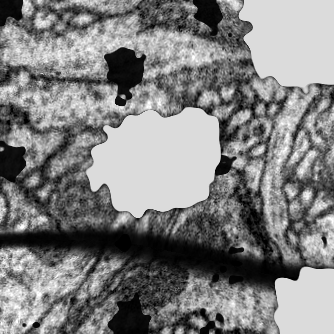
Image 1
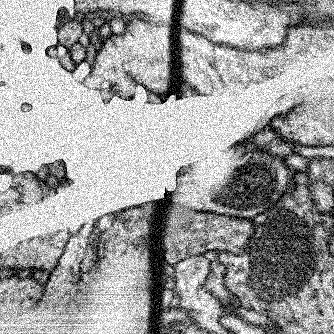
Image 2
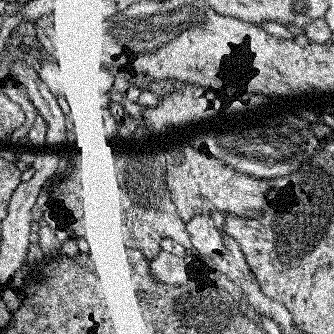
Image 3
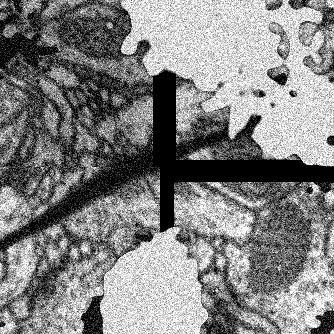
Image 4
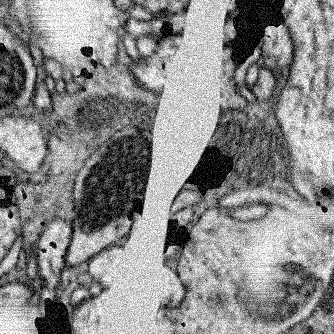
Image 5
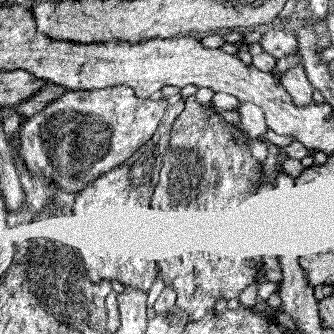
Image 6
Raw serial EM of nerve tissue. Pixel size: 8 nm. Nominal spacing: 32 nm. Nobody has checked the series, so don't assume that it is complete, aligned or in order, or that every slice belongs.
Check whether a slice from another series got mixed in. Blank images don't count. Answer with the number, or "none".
5

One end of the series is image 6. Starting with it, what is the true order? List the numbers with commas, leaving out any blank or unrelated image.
6, 2, 4, 3, 1

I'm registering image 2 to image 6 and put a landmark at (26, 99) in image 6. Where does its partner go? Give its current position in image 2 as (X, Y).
(290, 139)

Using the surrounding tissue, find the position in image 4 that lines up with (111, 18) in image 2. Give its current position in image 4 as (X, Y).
(108, 88)

